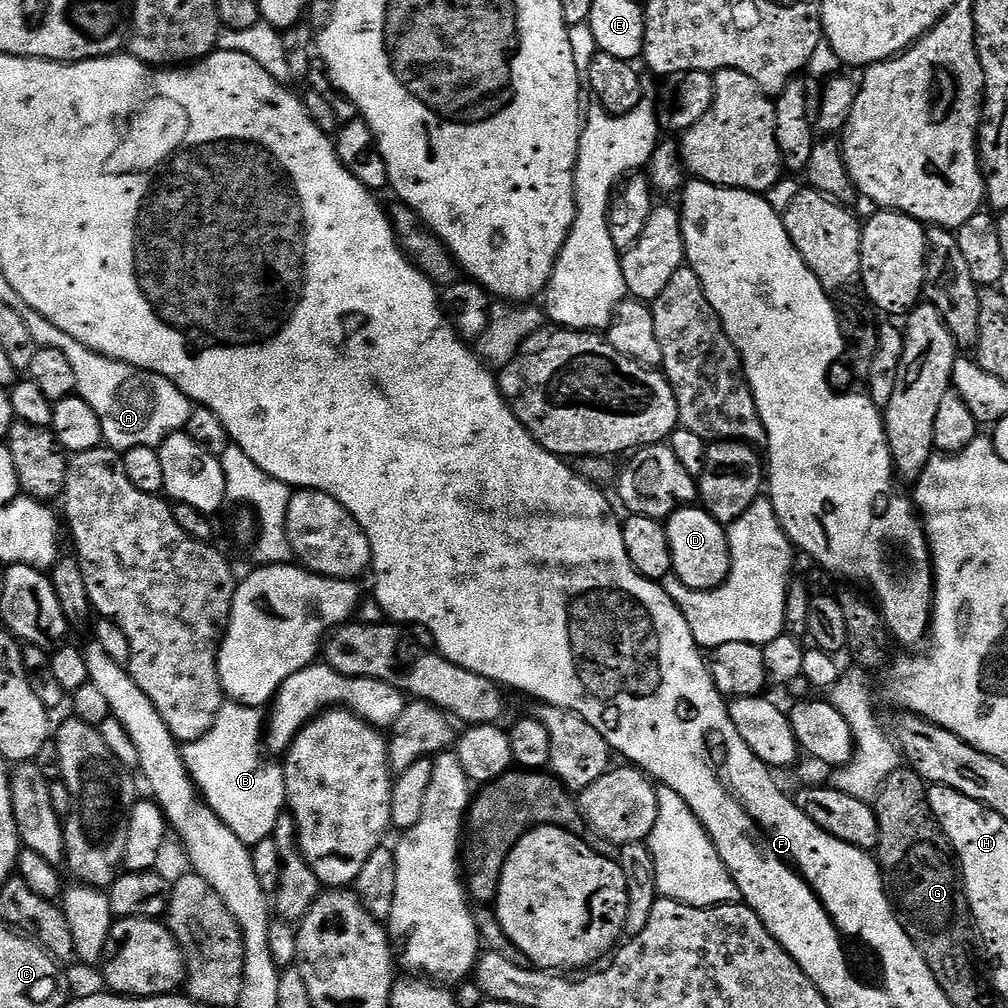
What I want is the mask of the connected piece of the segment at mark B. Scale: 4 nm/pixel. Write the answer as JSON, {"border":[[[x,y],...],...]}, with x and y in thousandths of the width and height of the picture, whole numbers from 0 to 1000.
{"border":[[[223,697],[212,720],[200,732],[182,739],[183,755],[194,781],[214,808],[236,827],[244,838],[267,832],[273,826],[276,812],[286,797],[282,763],[270,754],[258,751],[263,733],[264,714],[259,703],[243,698]]]}

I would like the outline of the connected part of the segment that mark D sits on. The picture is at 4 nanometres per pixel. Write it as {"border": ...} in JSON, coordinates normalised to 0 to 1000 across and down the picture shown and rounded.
{"border":[[[684,502],[674,504],[663,513],[661,523],[665,534],[668,568],[681,581],[690,587],[699,587],[721,575],[726,564],[726,551],[722,545],[719,521],[713,520],[696,502]]]}

